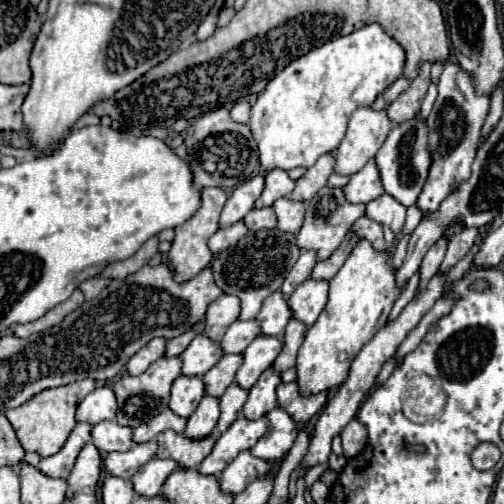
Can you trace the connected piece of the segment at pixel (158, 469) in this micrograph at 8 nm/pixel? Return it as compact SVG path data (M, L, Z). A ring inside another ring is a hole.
M153 457L149 463L145 463L145 467L141 467L135 473L135 477L131 477L131 483L135 483L133 485L135 493L141 495L141 497L155 497L155 495L159 495L165 479L175 469L177 469L177 463L173 463L171 459L157 459L157 457Z

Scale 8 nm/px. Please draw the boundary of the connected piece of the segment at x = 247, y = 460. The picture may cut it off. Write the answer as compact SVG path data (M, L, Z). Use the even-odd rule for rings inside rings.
M249 451L239 453L221 473L219 485L223 493L237 495L241 493L253 479L259 479L271 471L271 463L253 457Z

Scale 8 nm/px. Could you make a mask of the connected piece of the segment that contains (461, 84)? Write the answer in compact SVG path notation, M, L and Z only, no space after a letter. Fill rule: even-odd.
M447 63L441 79L439 79L439 97L433 105L433 111L427 117L429 127L429 153L431 153L431 167L429 167L429 179L425 181L425 187L421 189L421 195L417 199L417 207L423 211L423 215L431 215L439 211L439 205L471 175L471 165L475 159L475 153L479 149L481 139L481 127L485 123L487 111L489 111L489 95L477 95L473 87L473 75L465 75L457 63Z

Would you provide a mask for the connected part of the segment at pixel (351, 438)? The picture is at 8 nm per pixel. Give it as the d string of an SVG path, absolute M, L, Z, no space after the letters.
M353 419L341 433L343 439L343 455L345 457L357 457L367 443L367 431L365 425L361 425L357 419Z

